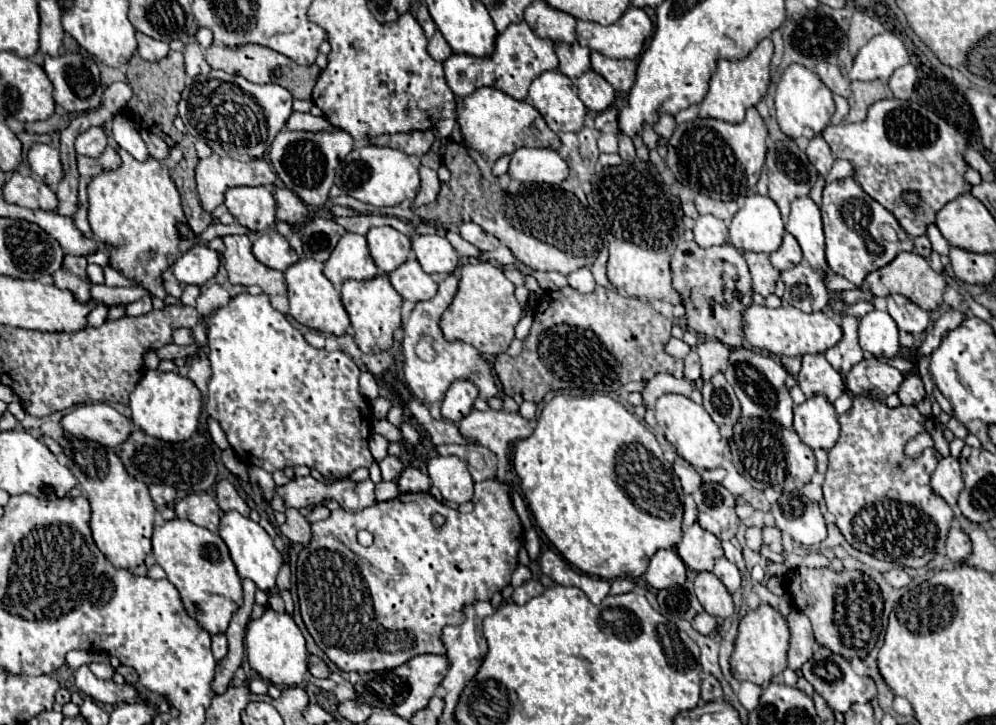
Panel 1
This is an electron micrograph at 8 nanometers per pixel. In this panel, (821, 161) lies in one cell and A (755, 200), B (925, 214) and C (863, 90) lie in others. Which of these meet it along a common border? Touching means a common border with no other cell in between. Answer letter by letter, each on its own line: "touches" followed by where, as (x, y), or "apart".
A: apart
B: touches (829, 146)
C: apart

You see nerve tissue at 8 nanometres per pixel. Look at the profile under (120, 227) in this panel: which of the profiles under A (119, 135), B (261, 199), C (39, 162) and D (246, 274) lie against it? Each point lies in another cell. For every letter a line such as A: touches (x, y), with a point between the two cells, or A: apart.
A: touches (131, 154)
B: touches (245, 226)
C: apart
D: touches (238, 234)

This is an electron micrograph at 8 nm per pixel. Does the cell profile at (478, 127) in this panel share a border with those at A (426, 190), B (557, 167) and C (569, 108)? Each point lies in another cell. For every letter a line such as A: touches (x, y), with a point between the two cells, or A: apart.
A: apart
B: touches (535, 146)
C: touches (542, 116)

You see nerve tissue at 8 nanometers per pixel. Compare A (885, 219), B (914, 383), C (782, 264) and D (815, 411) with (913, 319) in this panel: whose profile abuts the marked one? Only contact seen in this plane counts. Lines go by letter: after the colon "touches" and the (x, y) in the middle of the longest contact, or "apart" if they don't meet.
A: apart
B: apart
C: apart
D: apart

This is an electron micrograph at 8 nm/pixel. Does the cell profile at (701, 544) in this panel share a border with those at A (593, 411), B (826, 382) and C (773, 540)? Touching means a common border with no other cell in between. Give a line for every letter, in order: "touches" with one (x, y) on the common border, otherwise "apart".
A: touches (680, 540)
B: apart
C: apart

